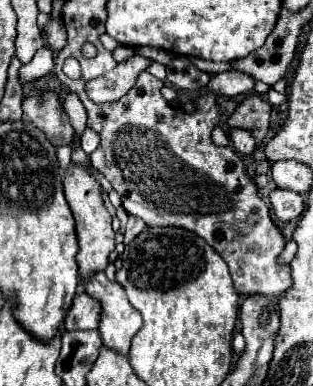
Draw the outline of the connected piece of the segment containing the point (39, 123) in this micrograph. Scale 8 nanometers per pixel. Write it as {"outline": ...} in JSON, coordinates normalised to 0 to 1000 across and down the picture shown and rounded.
{"outline":[[[102,231],[89,241],[89,251],[70,262],[70,282],[77,282],[77,298],[128,339],[147,345],[147,355],[160,360],[160,370],[173,381],[224,376],[224,365],[236,355],[236,334],[173,241],[134,236],[134,231]]]}

